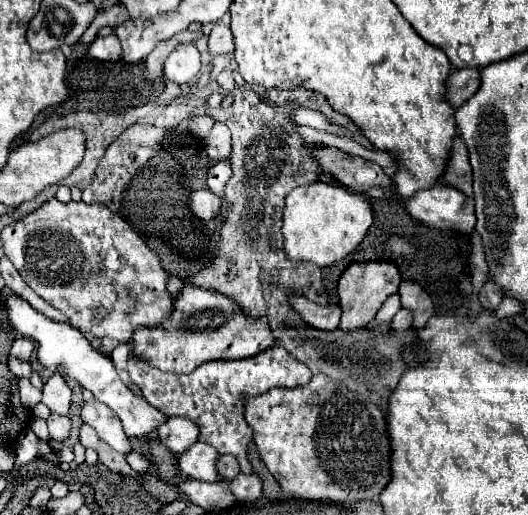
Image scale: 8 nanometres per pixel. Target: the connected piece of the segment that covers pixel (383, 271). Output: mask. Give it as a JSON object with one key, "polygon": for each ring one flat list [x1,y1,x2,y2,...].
{"polygon":[[379,259,379,261,365,261,365,263,353,263,347,267,347,271,339,279,339,299,343,305,343,315,341,315,341,329,359,329,367,327,379,307,385,303,385,299,393,293,397,293,401,283,401,269,395,261,391,259]]}

